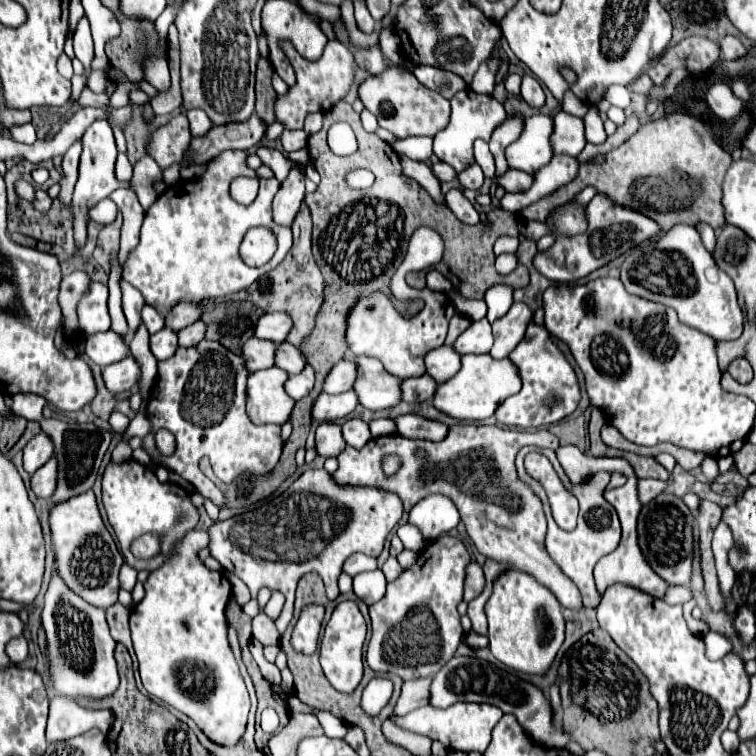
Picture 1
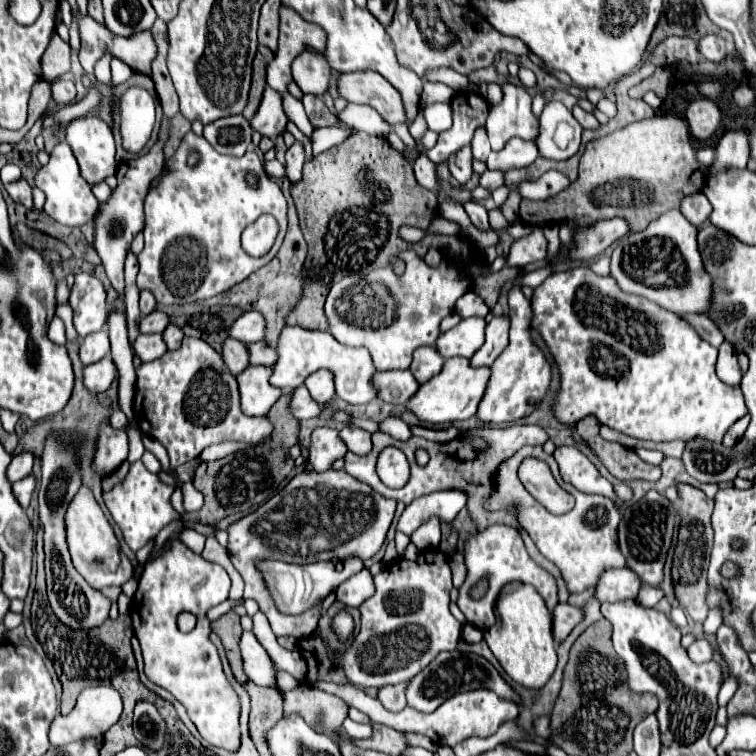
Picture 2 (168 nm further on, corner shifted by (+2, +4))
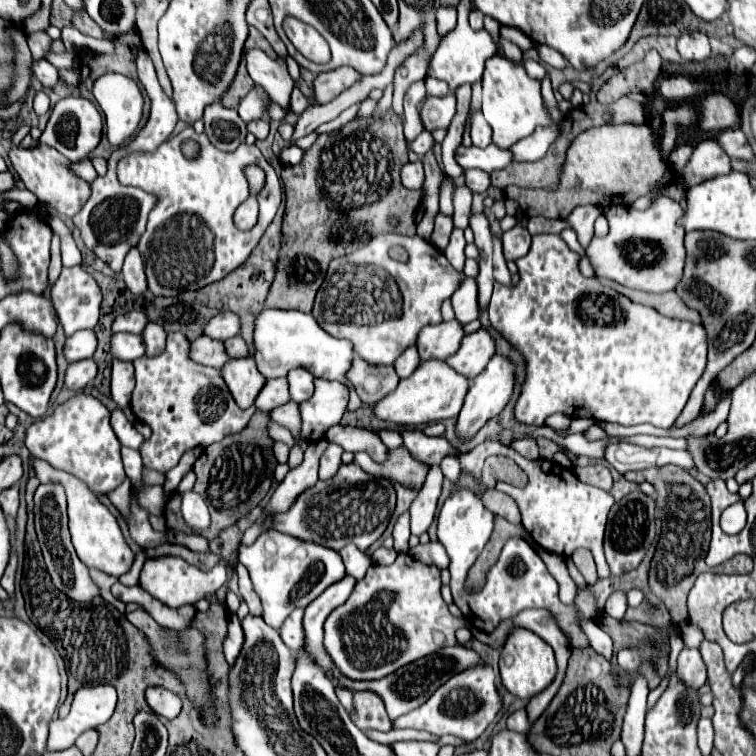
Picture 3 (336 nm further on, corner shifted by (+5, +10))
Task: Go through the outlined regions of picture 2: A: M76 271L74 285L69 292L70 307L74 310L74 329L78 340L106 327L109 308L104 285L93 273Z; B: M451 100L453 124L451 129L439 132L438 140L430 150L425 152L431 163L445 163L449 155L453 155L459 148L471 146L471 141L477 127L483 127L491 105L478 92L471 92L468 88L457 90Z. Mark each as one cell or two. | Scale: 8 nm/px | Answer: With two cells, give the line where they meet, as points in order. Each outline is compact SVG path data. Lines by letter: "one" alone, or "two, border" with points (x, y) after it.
A: one
B: one

